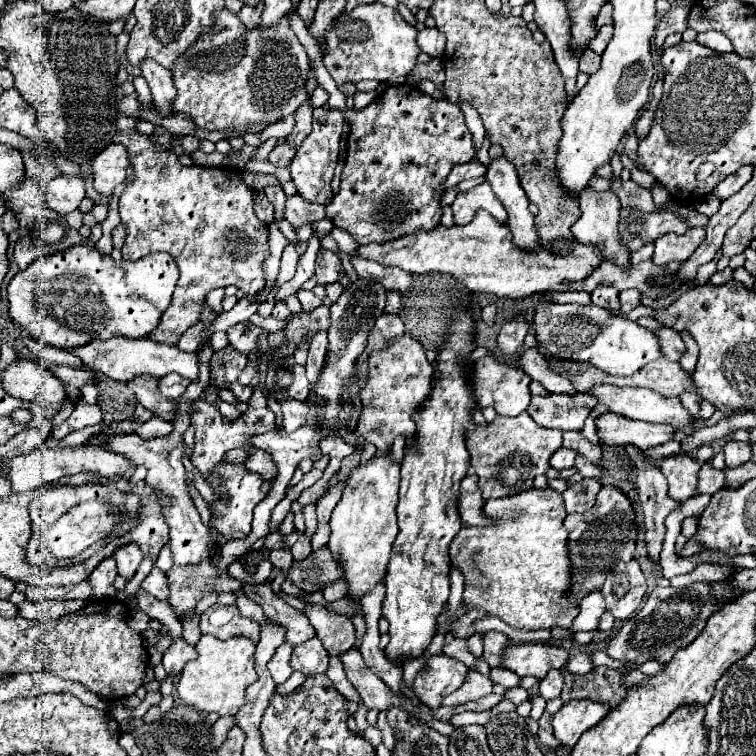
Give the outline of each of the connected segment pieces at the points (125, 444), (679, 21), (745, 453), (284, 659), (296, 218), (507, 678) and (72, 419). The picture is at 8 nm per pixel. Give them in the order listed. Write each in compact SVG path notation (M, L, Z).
M177 416L173 420L173 426L175 426L173 432L165 438L143 440L141 436L137 436L133 432L133 434L123 434L123 436L111 436L107 440L91 436L87 440L87 444L101 446L101 448L111 450L111 452L119 452L125 458L133 460L135 464L145 464L149 468L147 484L157 486L163 492L163 500L167 500L167 508L163 508L163 512L167 512L167 524L171 528L167 544L169 544L169 550L171 550L171 556L173 556L173 564L175 566L195 566L195 564L211 558L211 546L215 546L215 538L211 538L209 528L201 522L201 518L195 510L195 504L193 504L193 500L187 492L185 478L183 478L185 468L181 464L181 458L185 454L183 452L183 432L189 428L187 416Z
M673 6L665 16L661 16L659 24L657 24L657 30L655 30L655 44L657 48L663 46L663 40L673 34L673 32L683 32L685 30L685 24L687 24L687 12L689 12L689 6L681 8L681 6Z
M729 440L723 448L723 454L725 454L727 468L739 468L751 460L751 448L737 440Z
M283 642L283 644L277 648L273 660L269 662L269 672L271 672L273 680L275 680L275 684L283 684L283 682L293 674L293 668L291 668L291 664L289 664L291 652L293 652L293 646L287 644L287 642Z
M295 194L285 202L285 218L293 228L299 228L301 224L313 224L319 218L325 218L325 206L307 204L299 194Z
M491 668L491 680L495 682L495 684L501 684L501 686L505 686L505 688L513 688L513 686L517 686L519 684L519 676L515 674L515 672L509 672L509 670L505 670L505 668Z
M65 386L65 388L67 388L69 400L73 400L73 404L75 404L75 410L69 416L67 422L63 422L61 426L53 428L51 436L55 440L63 440L67 434L71 434L75 430L81 430L85 426L93 426L93 424L101 422L101 410L99 410L99 406L87 406L87 404L83 404L81 402L81 392L77 388L73 388L73 386Z

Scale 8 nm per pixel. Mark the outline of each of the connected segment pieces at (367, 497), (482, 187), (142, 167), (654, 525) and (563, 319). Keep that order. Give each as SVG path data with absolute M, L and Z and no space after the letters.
M377 452L369 462L359 464L349 472L341 500L333 510L329 550L345 570L343 578L349 582L347 596L353 600L359 600L363 592L375 588L375 584L387 574L391 544L397 536L397 492L399 464L391 460L389 452Z
M487 182L475 186L467 192L459 192L455 202L451 204L451 208L453 208L455 226L463 226L463 224L471 222L477 210L487 210L501 224L507 222L507 212L503 208L501 200L491 192L491 186Z
M135 130L116 133L113 143L127 148L129 160L135 170L135 180L125 188L119 198L121 222L127 226L127 240L121 248L123 260L139 260L151 252L167 252L173 256L181 278L173 292L169 308L163 312L159 326L151 332L151 340L177 344L181 334L199 322L199 314L209 290L235 284L243 296L257 294L265 288L267 280L263 274L263 262L269 256L269 228L253 212L253 190L245 186L239 171L229 167L203 168L203 166L181 166L173 152L159 152L151 144L149 136Z
M625 448L625 452L629 454L633 466L637 468L637 492L645 516L643 524L645 524L647 556L653 562L657 562L665 536L663 520L679 506L679 502L669 496L665 476L659 472L659 468L655 468L641 456L639 448Z
M579 304L537 306L533 324L535 324L535 340L539 346L545 346L549 356L559 360L589 362L607 374L633 376L647 362L661 358L659 340L651 330L593 304L591 306L579 306Z

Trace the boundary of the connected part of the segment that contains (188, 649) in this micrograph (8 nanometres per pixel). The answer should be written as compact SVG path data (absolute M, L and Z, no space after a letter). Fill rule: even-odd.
M179 640L175 644L169 646L169 650L165 652L163 656L163 666L165 666L165 672L169 676L177 676L181 674L183 666L189 662L189 660L195 660L197 656L197 650L193 646L189 646L185 640Z

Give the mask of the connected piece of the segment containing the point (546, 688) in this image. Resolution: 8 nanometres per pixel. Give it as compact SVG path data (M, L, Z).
M551 670L541 682L539 682L539 694L545 700L559 698L564 686L564 677L561 670Z

